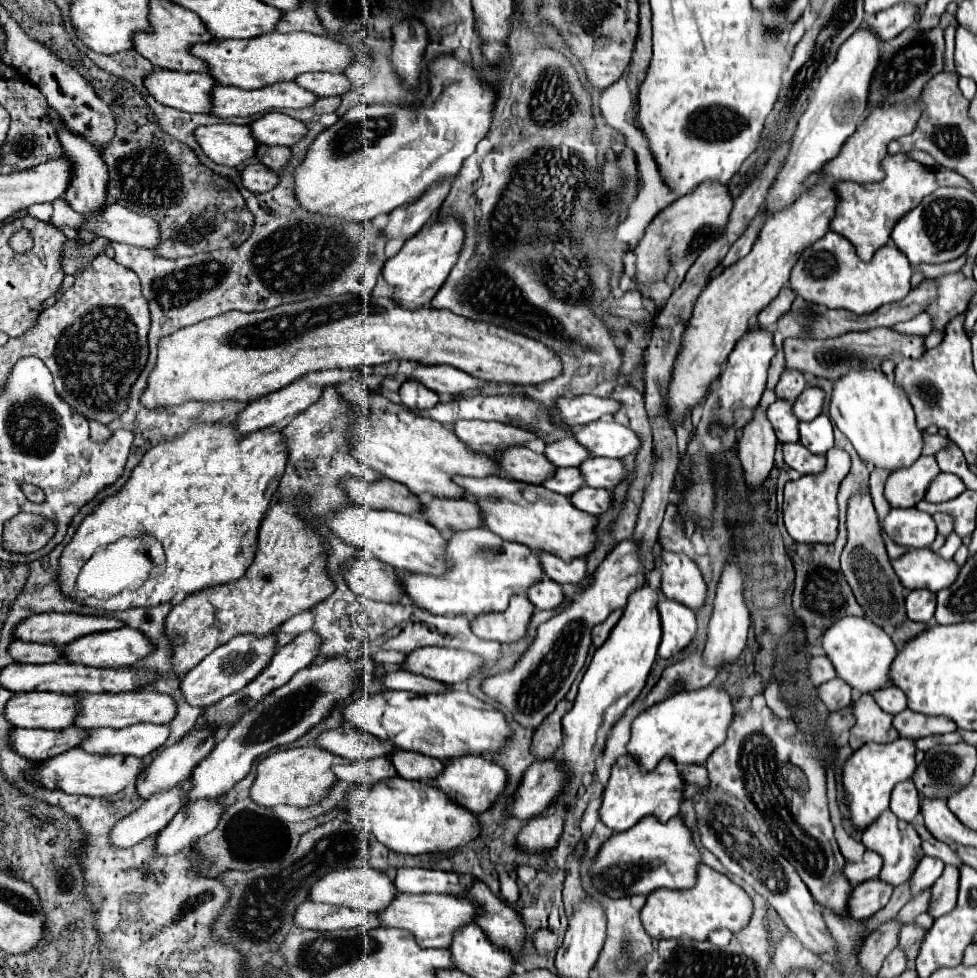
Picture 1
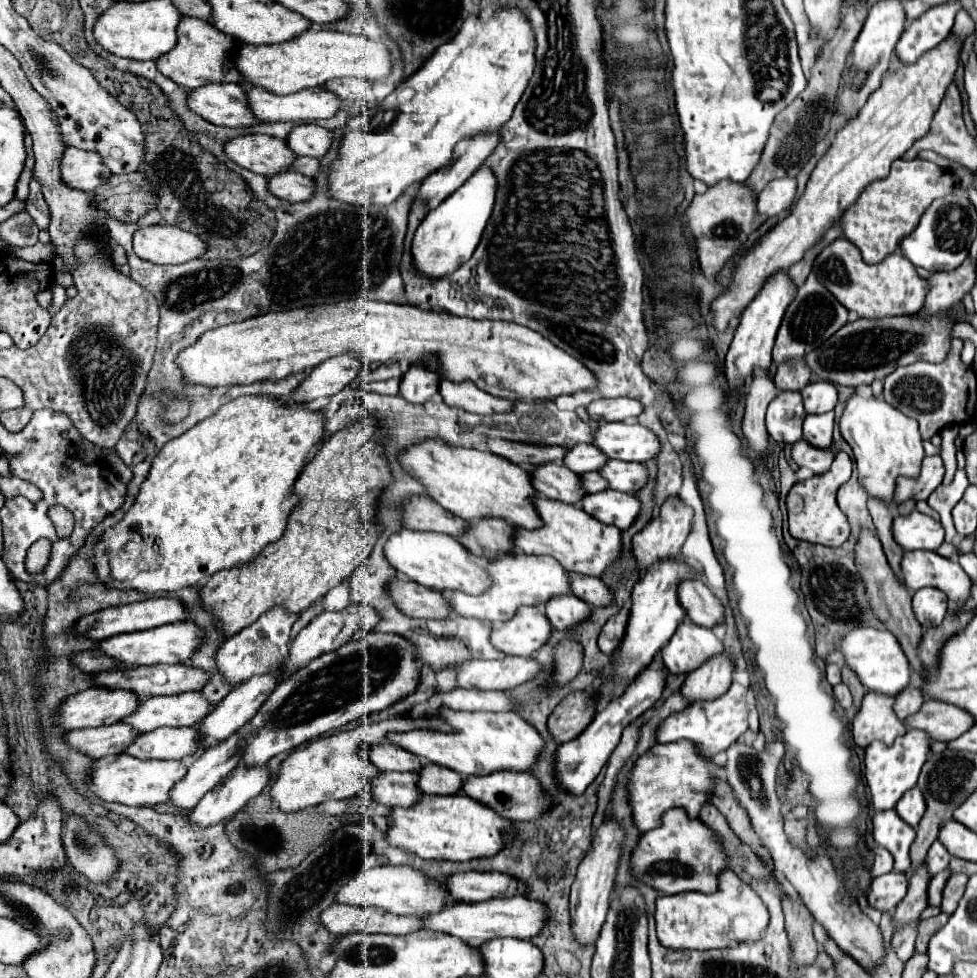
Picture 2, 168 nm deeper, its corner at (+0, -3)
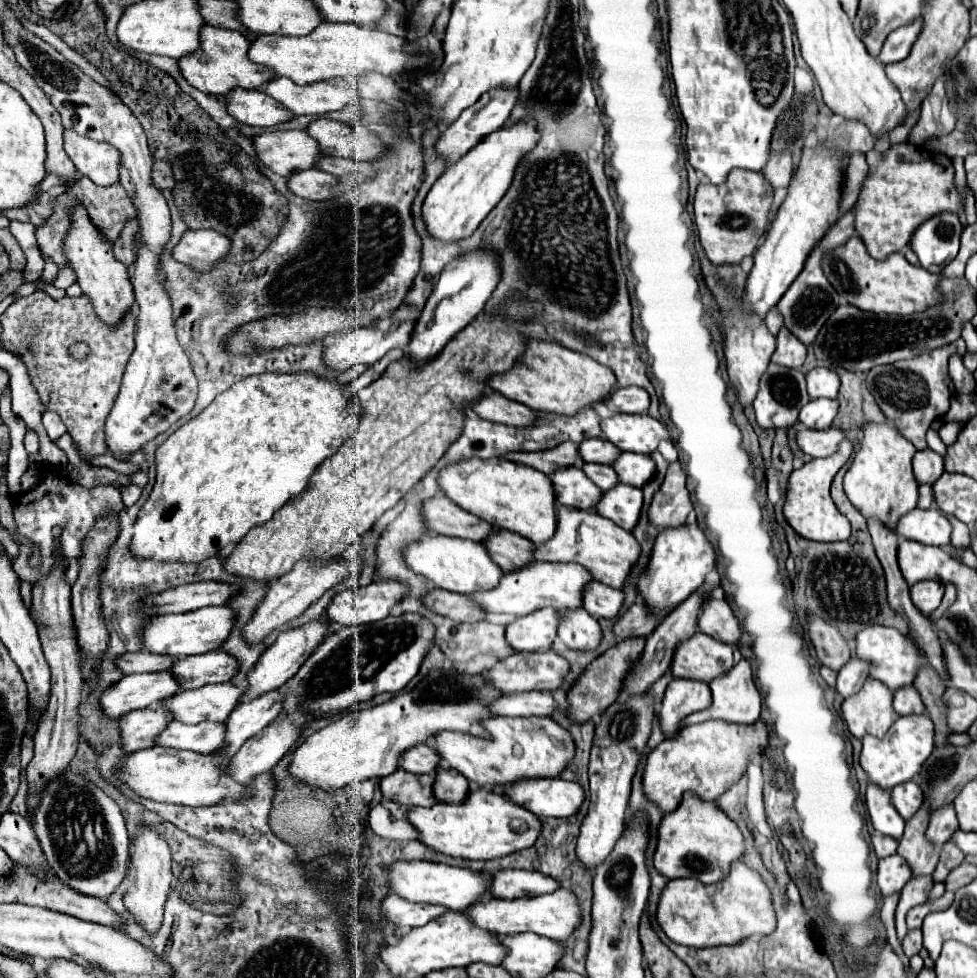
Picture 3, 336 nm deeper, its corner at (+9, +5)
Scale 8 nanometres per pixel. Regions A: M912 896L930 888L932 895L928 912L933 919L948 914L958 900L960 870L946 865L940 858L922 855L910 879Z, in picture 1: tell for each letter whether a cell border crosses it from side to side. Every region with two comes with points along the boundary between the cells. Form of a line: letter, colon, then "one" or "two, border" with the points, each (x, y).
A: two, border (946, 865), (938, 877), (929, 887)

